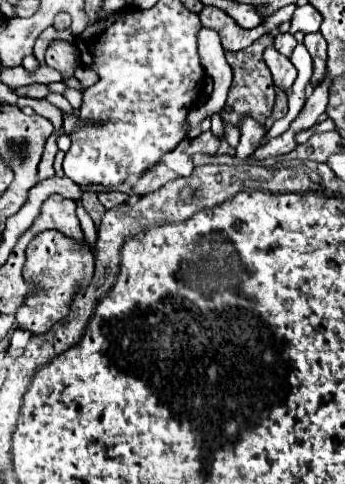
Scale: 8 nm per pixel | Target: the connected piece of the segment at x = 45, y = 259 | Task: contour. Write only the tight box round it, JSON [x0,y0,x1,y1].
[16,230,94,336]

